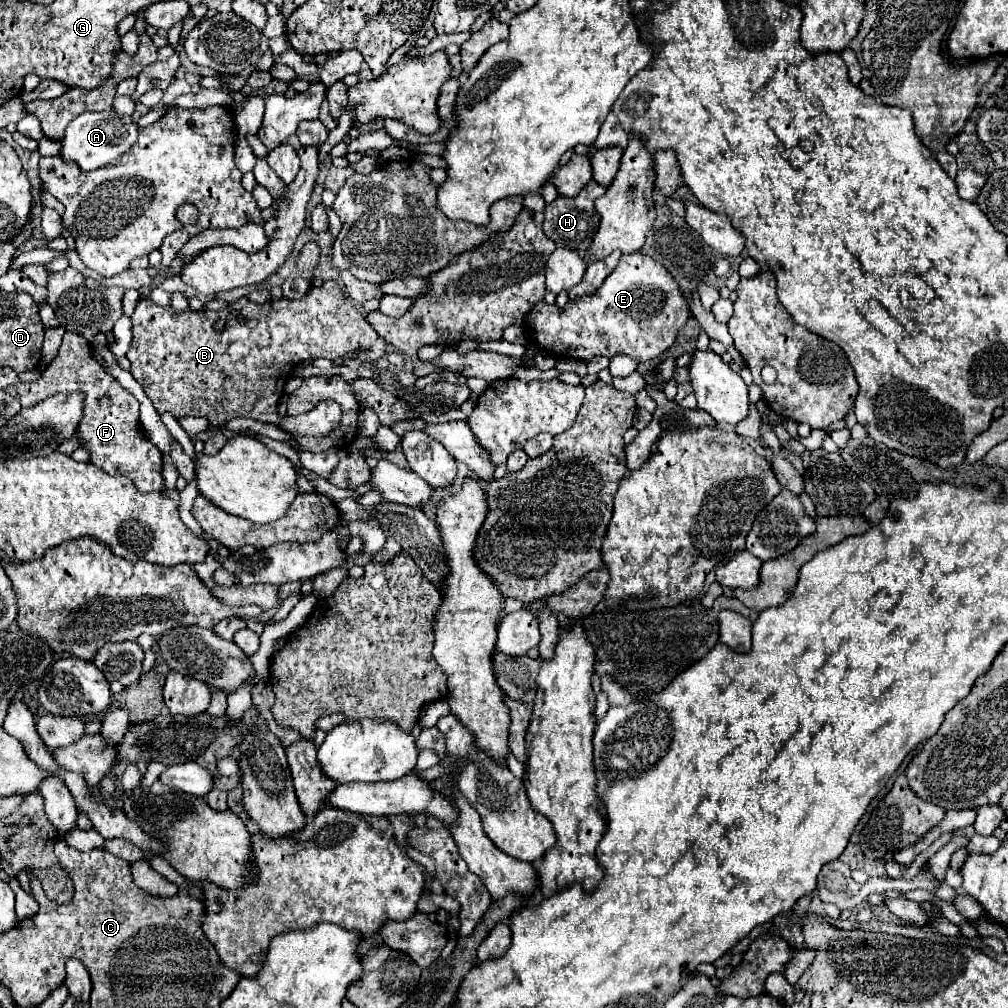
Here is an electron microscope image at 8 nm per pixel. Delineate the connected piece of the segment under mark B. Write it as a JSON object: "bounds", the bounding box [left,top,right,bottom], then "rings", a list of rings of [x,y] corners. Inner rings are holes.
{"bounds":[126,281,386,436],"rings":[[[324,281],[320,287],[312,287],[306,297],[292,301],[292,299],[278,299],[268,301],[268,313],[256,313],[246,323],[234,319],[226,309],[220,311],[184,311],[174,313],[172,307],[160,307],[152,299],[140,299],[138,307],[132,315],[132,345],[126,357],[130,359],[132,377],[142,385],[150,401],[154,403],[156,411],[170,413],[178,417],[206,417],[212,427],[222,427],[234,417],[250,417],[262,423],[272,423],[286,433],[296,436],[328,435],[341,419],[341,408],[332,400],[321,401],[309,412],[288,417],[278,415],[278,399],[282,397],[284,381],[290,375],[294,365],[324,357],[324,359],[338,359],[338,357],[356,357],[362,363],[376,363],[386,353],[386,341],[368,325],[364,315],[352,305],[352,301],[344,295],[342,287],[336,281]],[[224,319],[228,327],[222,333],[216,333],[212,323]]]}

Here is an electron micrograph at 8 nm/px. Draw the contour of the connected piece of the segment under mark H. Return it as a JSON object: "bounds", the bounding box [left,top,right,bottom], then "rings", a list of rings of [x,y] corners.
{"bounds":[544,179,604,251],"rings":[[[592,179],[576,197],[556,197],[544,209],[544,233],[558,247],[572,249],[572,251],[586,251],[598,231],[598,225],[600,225],[600,215],[594,207],[594,199],[600,197],[602,193],[604,193],[604,185],[600,185]]]}

